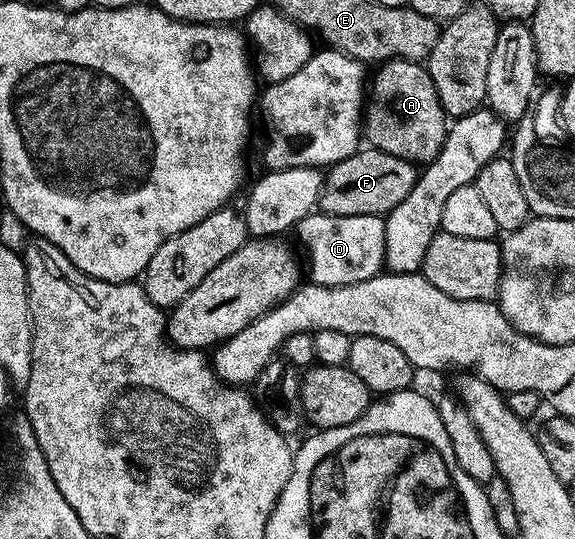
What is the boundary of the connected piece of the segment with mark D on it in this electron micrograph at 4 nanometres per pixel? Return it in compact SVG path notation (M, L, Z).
M311 212L298 223L296 233L310 261L309 281L316 286L347 286L373 278L383 269L386 223L379 215L332 216Z

